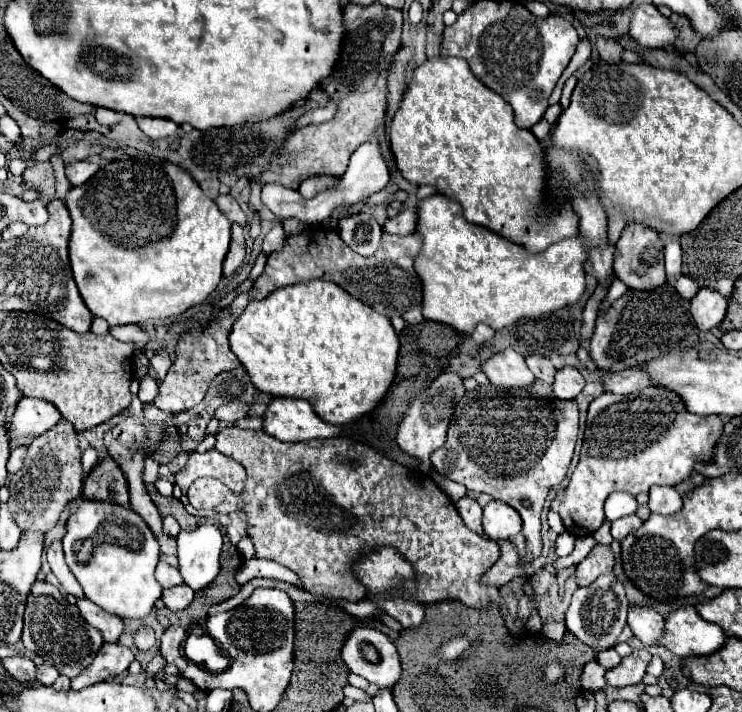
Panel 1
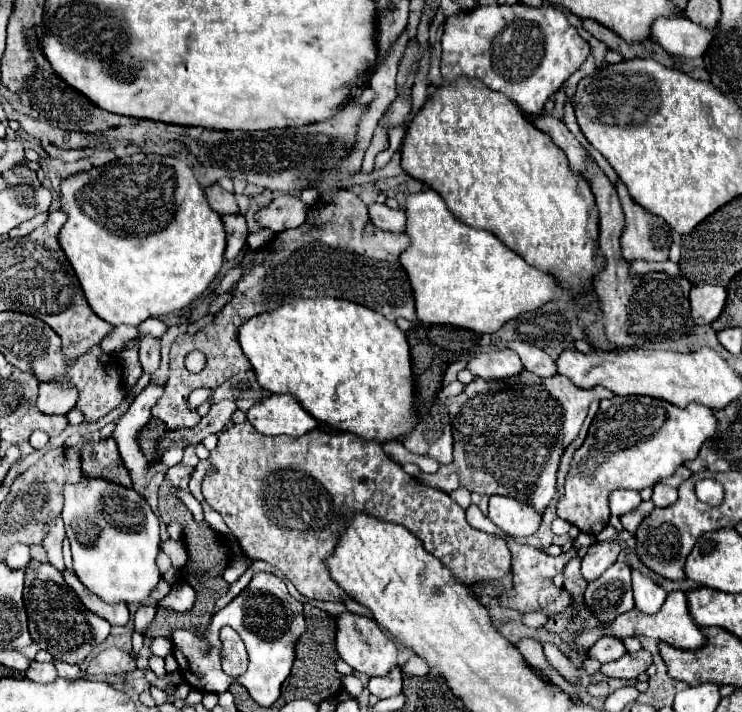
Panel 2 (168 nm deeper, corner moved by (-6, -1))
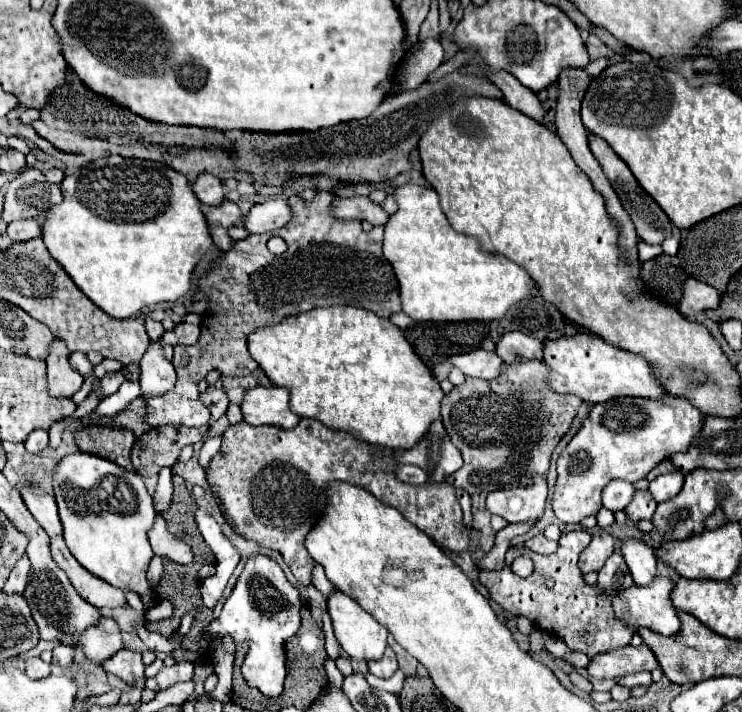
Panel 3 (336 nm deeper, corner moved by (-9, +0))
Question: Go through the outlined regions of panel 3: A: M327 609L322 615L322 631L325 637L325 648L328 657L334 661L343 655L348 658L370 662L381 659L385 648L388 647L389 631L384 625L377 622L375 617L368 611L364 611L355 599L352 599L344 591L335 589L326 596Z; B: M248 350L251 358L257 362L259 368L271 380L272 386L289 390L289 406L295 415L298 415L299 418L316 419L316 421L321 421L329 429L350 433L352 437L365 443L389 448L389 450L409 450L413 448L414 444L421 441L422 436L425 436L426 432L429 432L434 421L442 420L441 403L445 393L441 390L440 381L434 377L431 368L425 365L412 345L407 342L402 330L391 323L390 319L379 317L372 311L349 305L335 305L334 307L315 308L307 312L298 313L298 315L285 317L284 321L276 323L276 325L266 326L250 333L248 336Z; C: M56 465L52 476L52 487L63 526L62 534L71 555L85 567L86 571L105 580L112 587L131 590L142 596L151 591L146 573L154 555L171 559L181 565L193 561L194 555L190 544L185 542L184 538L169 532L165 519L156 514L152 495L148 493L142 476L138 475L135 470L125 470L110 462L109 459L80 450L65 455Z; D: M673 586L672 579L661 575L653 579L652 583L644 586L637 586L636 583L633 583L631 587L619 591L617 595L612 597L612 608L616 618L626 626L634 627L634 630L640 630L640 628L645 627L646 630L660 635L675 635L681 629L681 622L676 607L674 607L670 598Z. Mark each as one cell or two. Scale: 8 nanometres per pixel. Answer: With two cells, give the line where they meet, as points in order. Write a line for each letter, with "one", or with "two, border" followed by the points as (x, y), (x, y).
A: two, border (327, 611), (332, 622), (333, 635), (343, 653)
B: one
C: two, border (156, 514), (147, 532), (147, 538), (154, 554)
D: one

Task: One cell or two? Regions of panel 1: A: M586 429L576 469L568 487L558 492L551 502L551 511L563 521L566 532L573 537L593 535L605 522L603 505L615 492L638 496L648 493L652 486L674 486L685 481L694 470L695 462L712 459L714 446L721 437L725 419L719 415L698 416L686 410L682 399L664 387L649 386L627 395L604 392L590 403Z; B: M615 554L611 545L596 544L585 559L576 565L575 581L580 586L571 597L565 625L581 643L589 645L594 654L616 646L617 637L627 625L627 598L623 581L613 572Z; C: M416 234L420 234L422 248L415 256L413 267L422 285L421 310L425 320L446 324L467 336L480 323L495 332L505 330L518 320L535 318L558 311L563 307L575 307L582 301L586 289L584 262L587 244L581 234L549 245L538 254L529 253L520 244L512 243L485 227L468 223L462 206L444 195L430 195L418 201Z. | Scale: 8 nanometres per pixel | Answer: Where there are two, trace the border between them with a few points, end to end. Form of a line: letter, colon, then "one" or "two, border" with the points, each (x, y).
A: one
B: two, border (612, 572), (600, 574), (589, 584), (580, 587)
C: one

